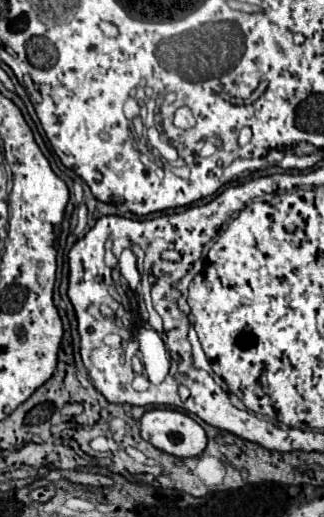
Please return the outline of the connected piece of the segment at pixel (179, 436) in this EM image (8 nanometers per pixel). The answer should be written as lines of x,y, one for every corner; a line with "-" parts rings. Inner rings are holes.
155,408
141,418
141,436
161,452
177,458
199,456
207,446
205,430
185,412

